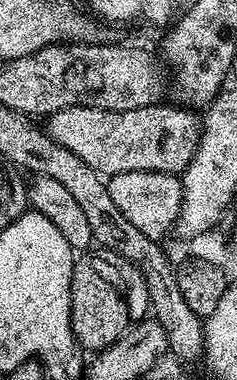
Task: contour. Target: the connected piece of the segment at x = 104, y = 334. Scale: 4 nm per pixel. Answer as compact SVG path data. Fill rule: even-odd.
M90 249L75 258L70 286L70 324L79 348L97 353L111 347L134 324L143 322L150 310L148 288L136 264L103 249Z

